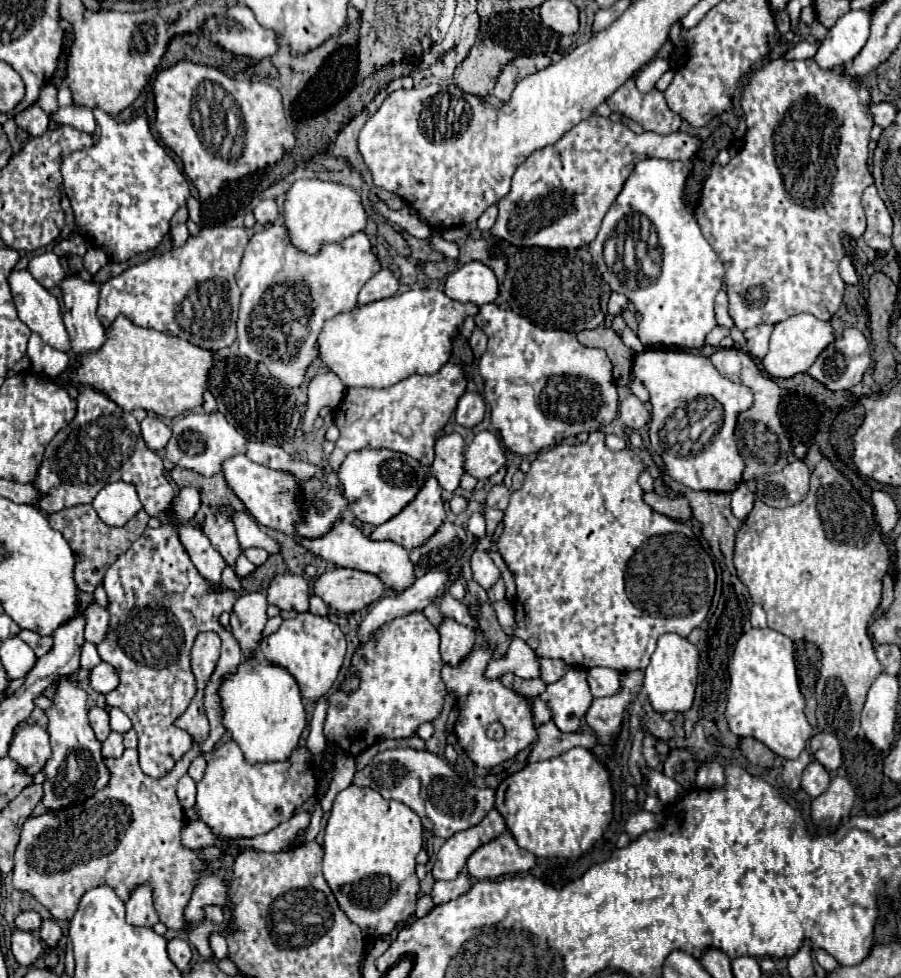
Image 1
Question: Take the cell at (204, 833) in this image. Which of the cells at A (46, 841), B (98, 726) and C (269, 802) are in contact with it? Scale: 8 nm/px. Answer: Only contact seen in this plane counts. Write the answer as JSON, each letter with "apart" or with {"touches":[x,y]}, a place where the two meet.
{"A":{"touches":[180,840]},"B":"apart","C":{"touches":[209,829]}}

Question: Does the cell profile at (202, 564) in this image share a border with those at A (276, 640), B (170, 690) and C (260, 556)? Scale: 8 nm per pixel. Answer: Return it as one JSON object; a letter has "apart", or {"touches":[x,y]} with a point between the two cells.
{"A":"apart","B":{"touches":[194,565]},"C":"apart"}

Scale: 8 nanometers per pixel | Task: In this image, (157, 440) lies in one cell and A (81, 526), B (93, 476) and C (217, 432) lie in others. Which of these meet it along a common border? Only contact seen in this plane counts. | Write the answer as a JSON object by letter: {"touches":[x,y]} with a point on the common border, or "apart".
{"A":"apart","B":{"touches":[145,441]},"C":{"touches":[169,438]}}

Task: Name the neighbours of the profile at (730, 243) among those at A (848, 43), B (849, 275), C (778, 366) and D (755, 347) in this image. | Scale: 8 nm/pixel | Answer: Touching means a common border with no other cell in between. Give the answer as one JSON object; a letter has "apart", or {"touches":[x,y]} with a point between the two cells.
{"A":{"touches":[824,67]},"B":{"touches":[839,272]},"C":{"touches":[800,313]},"D":{"touches":[757,324]}}

